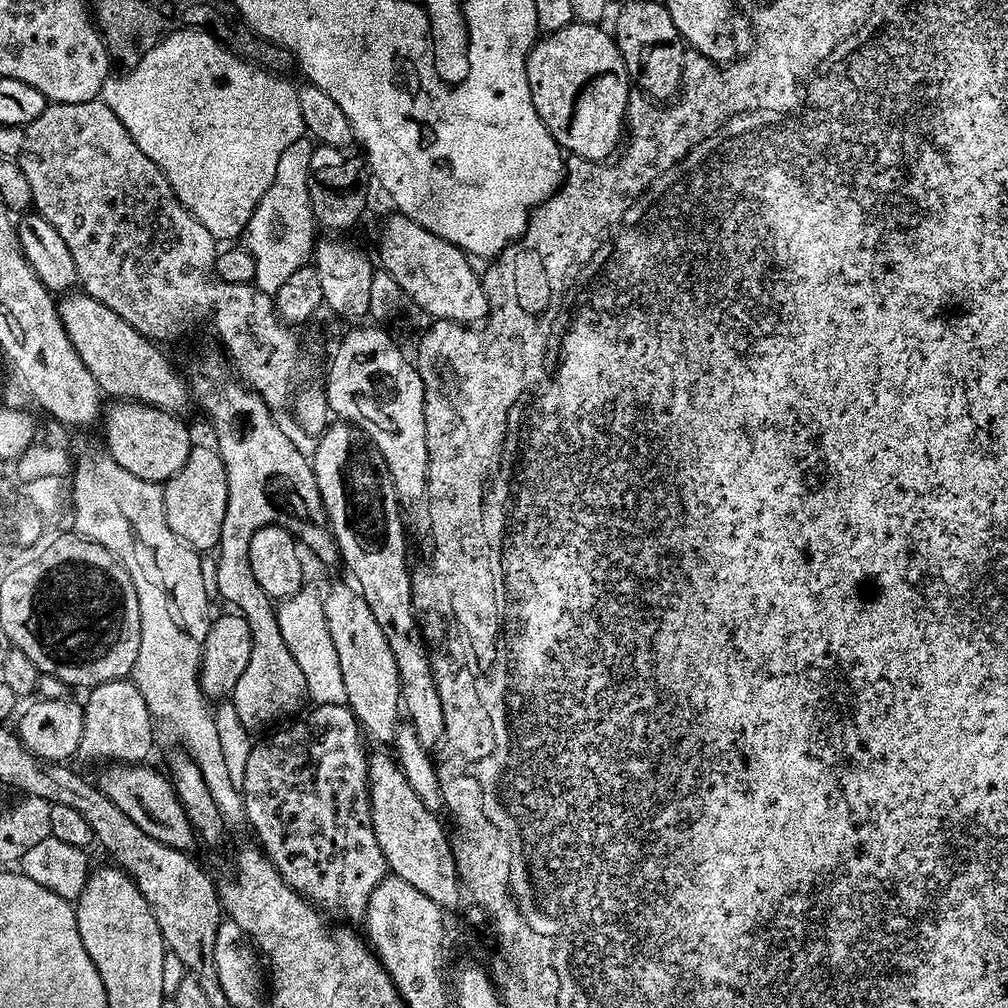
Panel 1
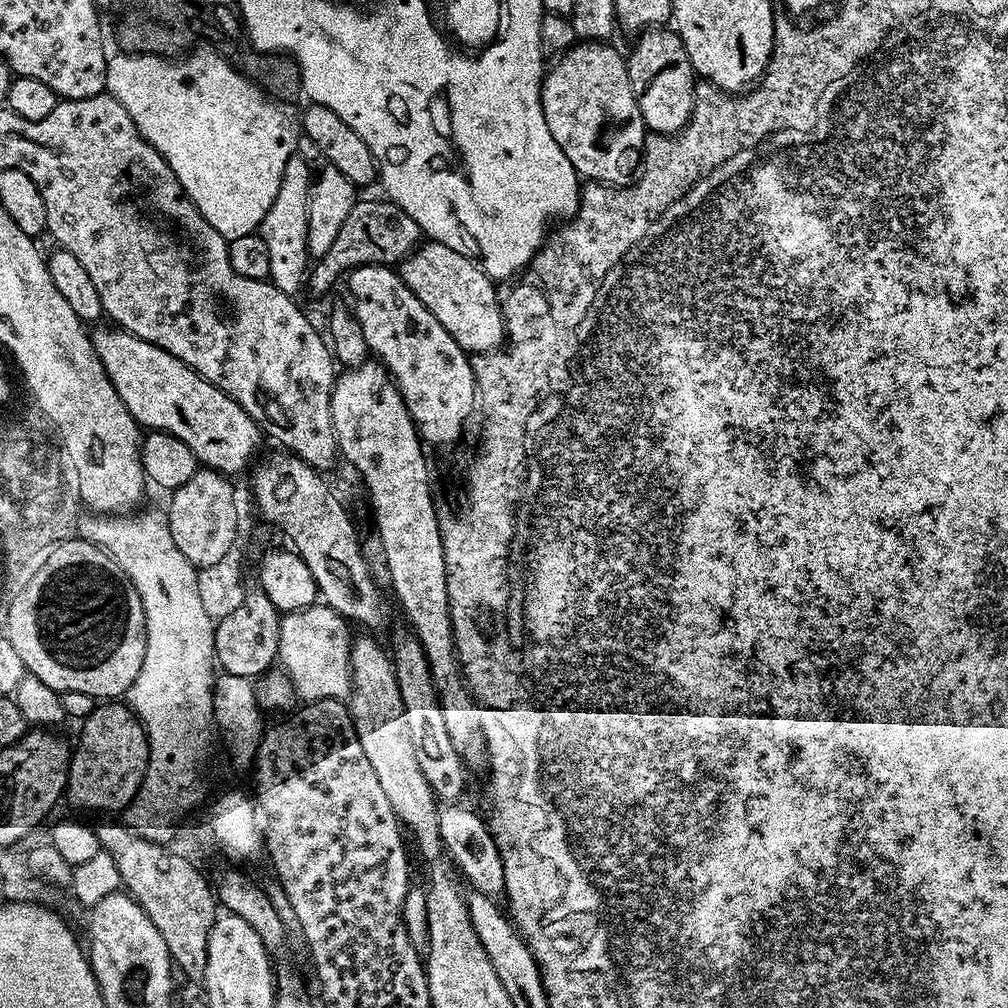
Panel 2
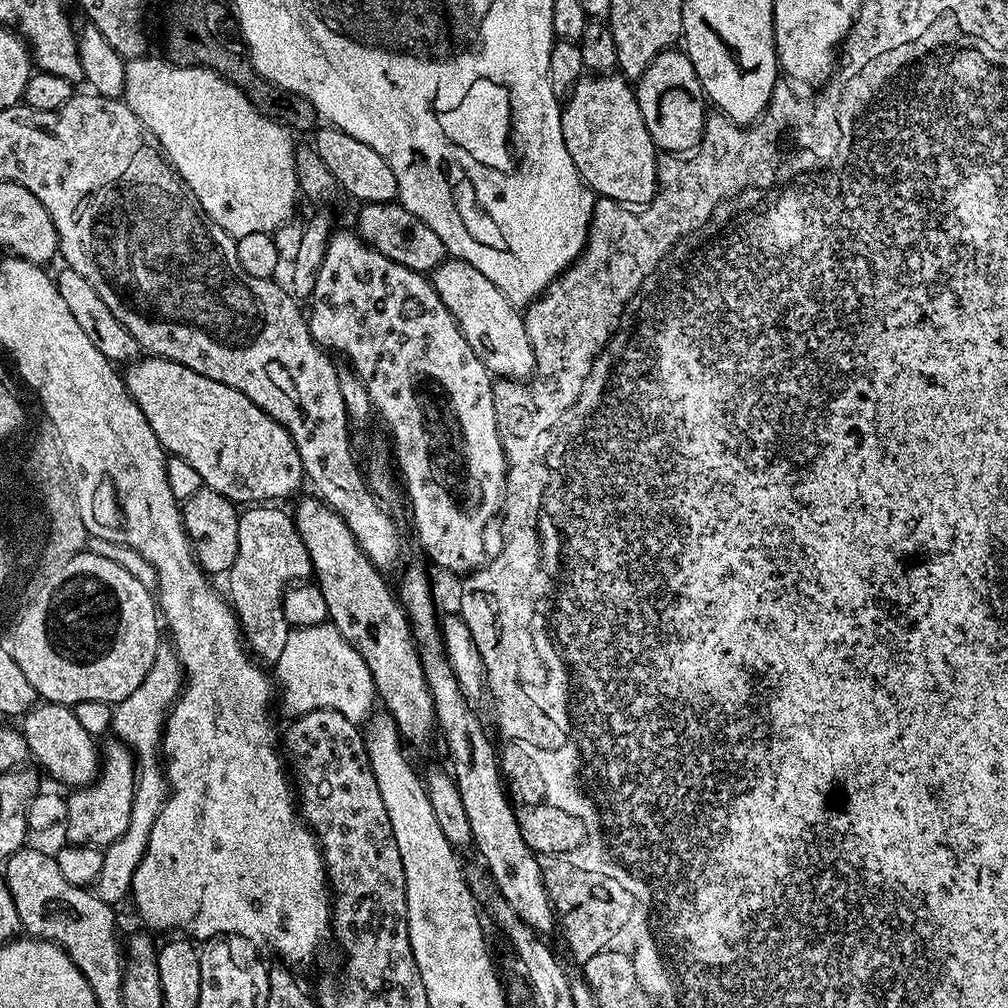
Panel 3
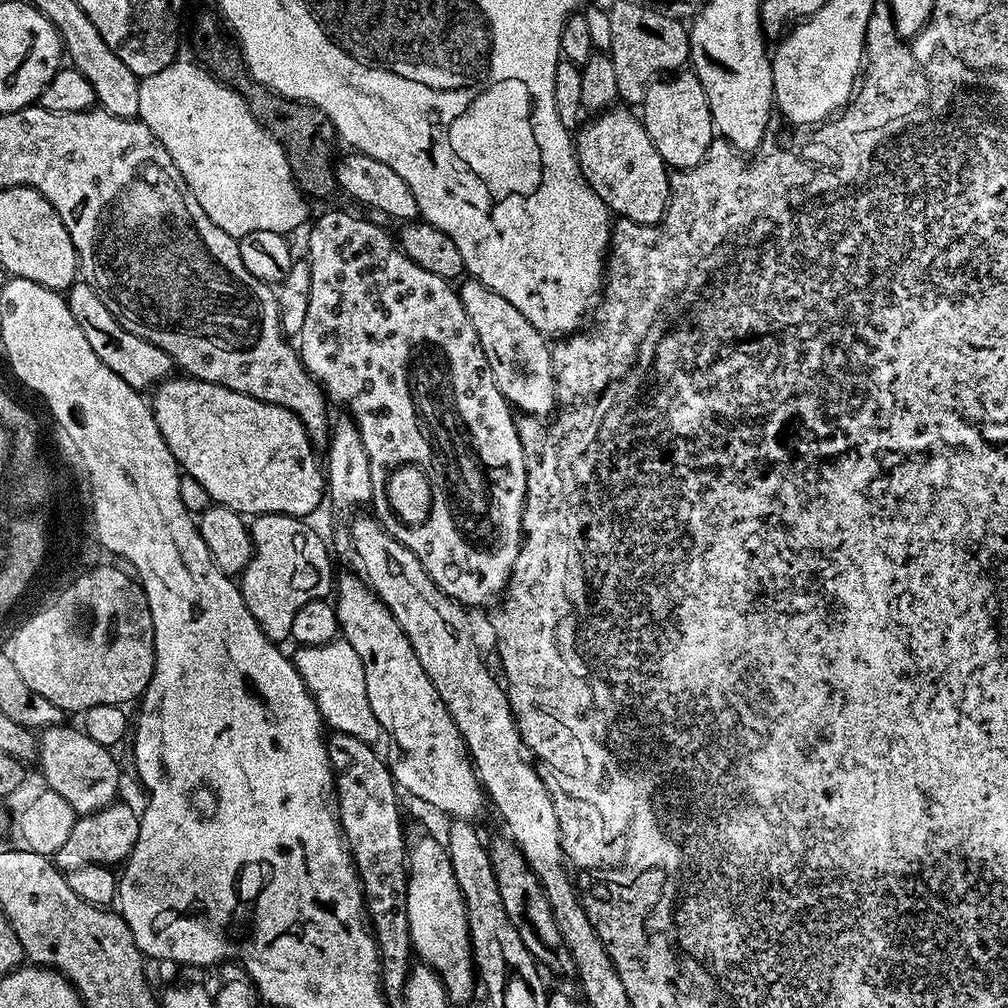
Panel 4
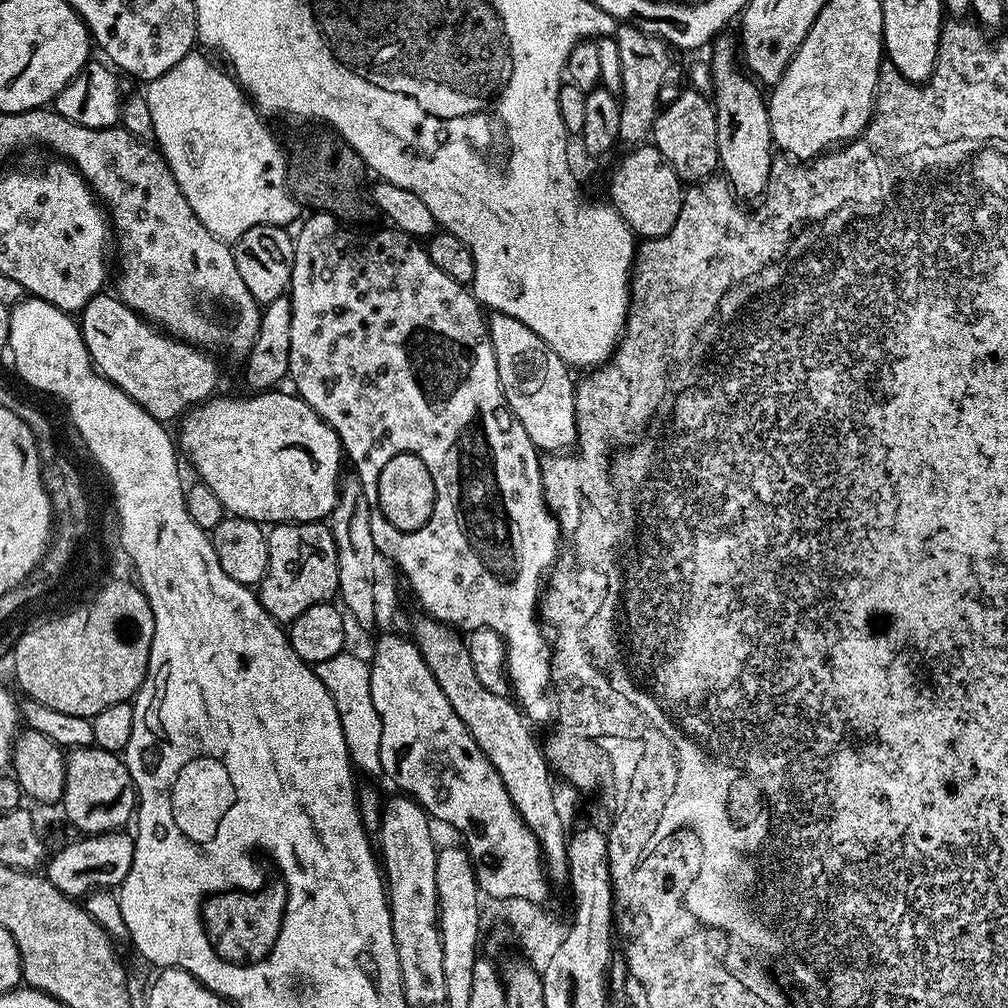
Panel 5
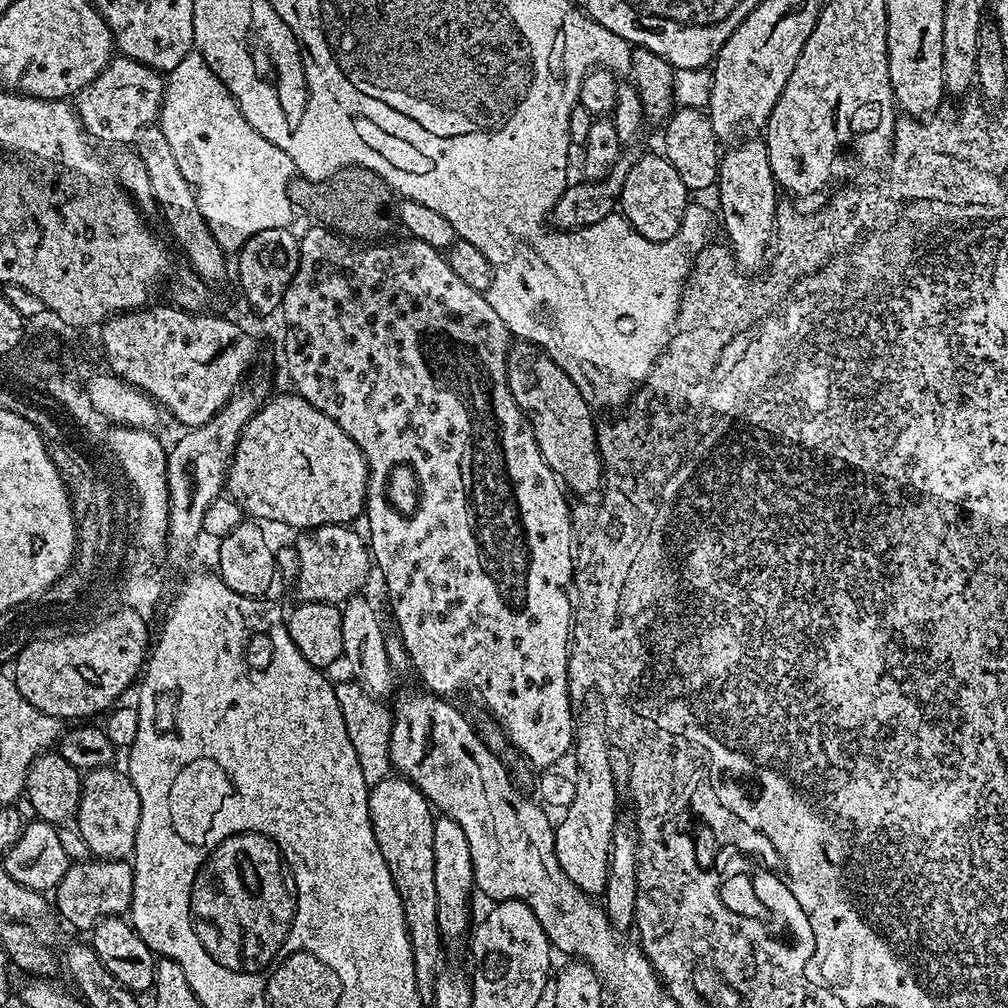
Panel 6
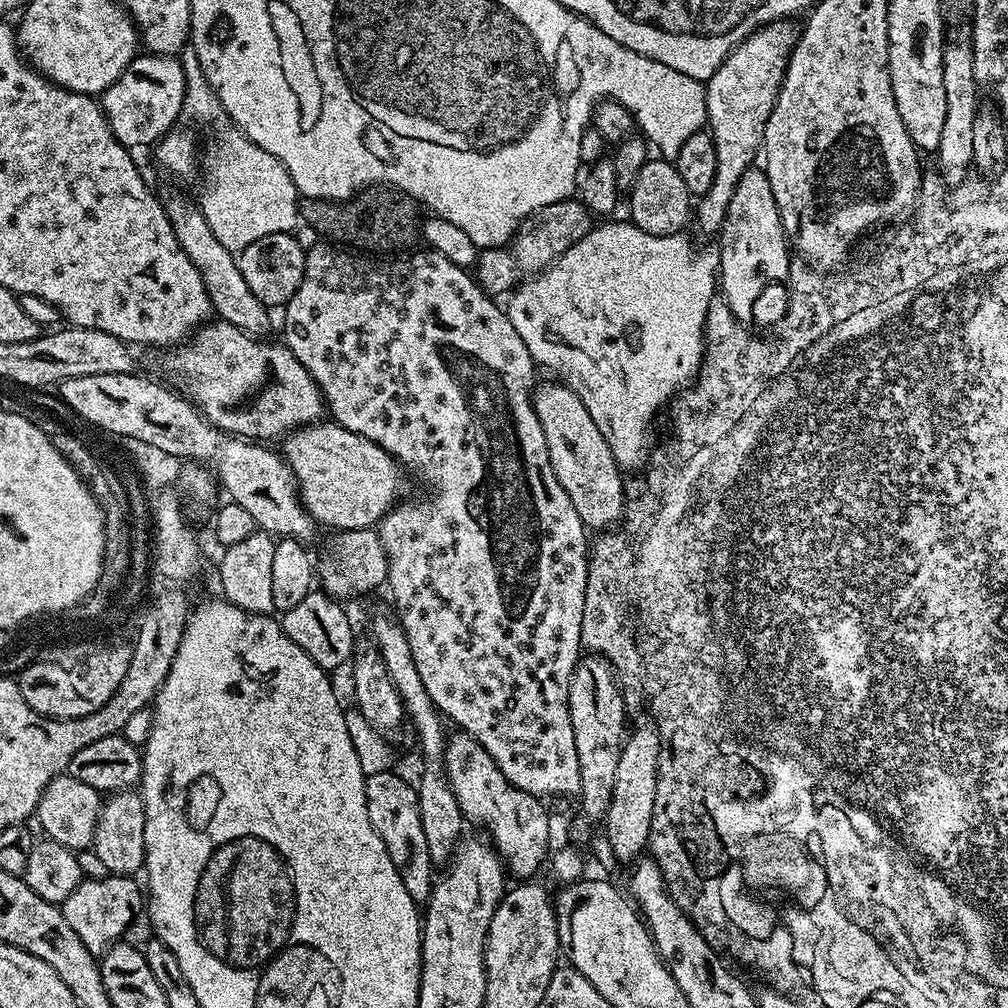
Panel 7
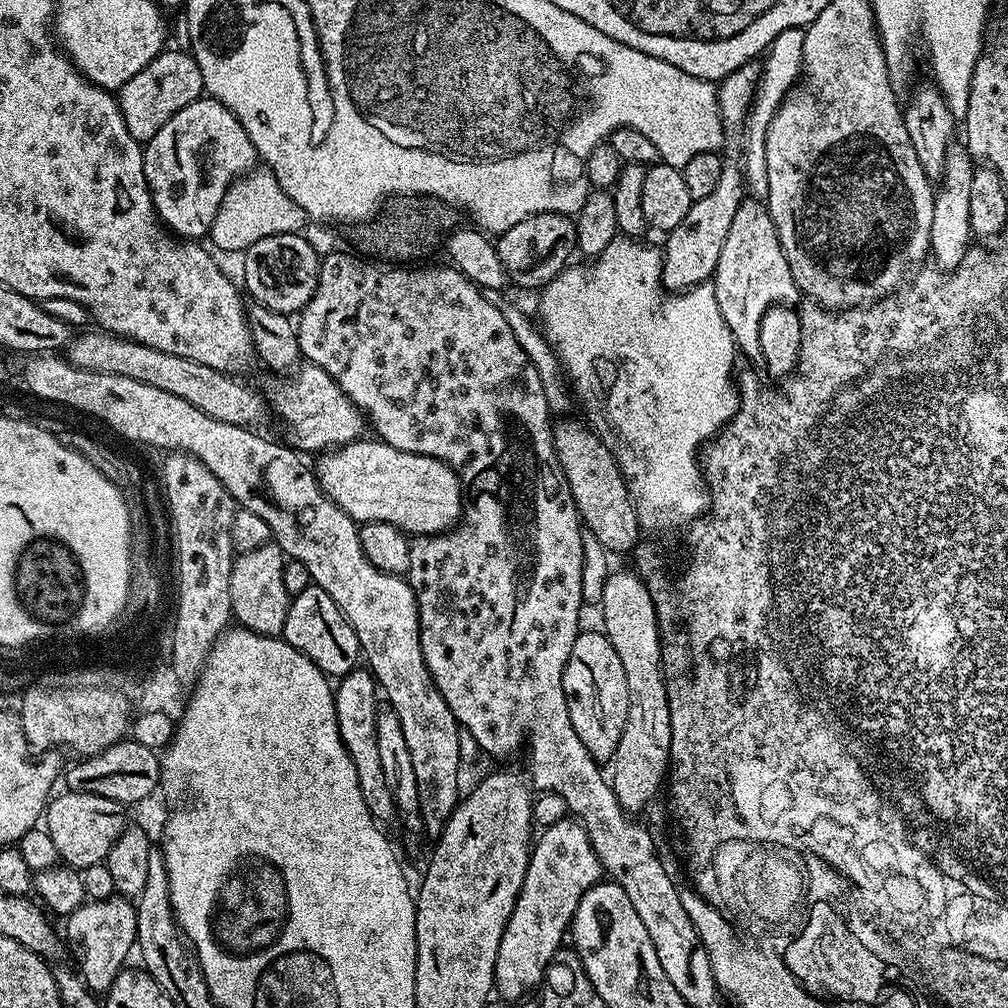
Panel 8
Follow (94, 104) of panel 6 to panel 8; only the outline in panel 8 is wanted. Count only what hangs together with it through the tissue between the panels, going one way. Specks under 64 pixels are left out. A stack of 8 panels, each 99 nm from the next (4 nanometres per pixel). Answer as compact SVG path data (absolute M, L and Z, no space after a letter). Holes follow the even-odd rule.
M165 50L118 89L126 130L130 130L134 139L147 142L162 130L162 126L166 126L166 122L170 122L170 118L174 118L174 114L178 114L178 110L182 110L182 106L201 99L203 92L202 70L198 70L198 62L191 51Z

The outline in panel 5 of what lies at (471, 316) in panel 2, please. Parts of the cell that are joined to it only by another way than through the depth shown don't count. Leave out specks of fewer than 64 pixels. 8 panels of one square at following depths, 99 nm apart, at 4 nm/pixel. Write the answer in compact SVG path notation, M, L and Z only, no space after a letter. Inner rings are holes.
M492 312L487 317L490 342L494 346L494 358L498 362L498 378L510 410L522 422L522 430L530 434L530 442L544 454L560 454L571 449L576 442L576 390L573 373L558 354L530 326L510 318L510 314Z

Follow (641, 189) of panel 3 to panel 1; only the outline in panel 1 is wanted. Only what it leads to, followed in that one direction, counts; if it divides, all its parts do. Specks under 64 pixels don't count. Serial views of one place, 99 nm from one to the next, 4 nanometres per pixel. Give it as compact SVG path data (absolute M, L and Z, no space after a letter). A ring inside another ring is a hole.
M573 22L562 30L541 35L526 58L530 98L534 98L534 110L538 110L538 118L542 118L542 122L565 153L597 162L607 161L611 157L608 155L621 147L622 137L626 132L630 95L630 77L622 54L613 33L603 32L602 29L600 24Z

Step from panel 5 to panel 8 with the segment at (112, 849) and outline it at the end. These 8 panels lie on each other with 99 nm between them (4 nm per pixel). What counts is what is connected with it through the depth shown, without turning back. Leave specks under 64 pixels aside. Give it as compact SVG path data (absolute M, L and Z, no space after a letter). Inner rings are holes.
M119 894L105 898L105 900L89 899L80 905L78 910L74 910L63 921L66 944L72 947L72 956L76 959L74 963L75 971L84 979L84 985L89 990L97 994L107 994L110 986L114 986L114 978L129 963L128 955L133 955L136 943L136 906L131 899L125 898Z

